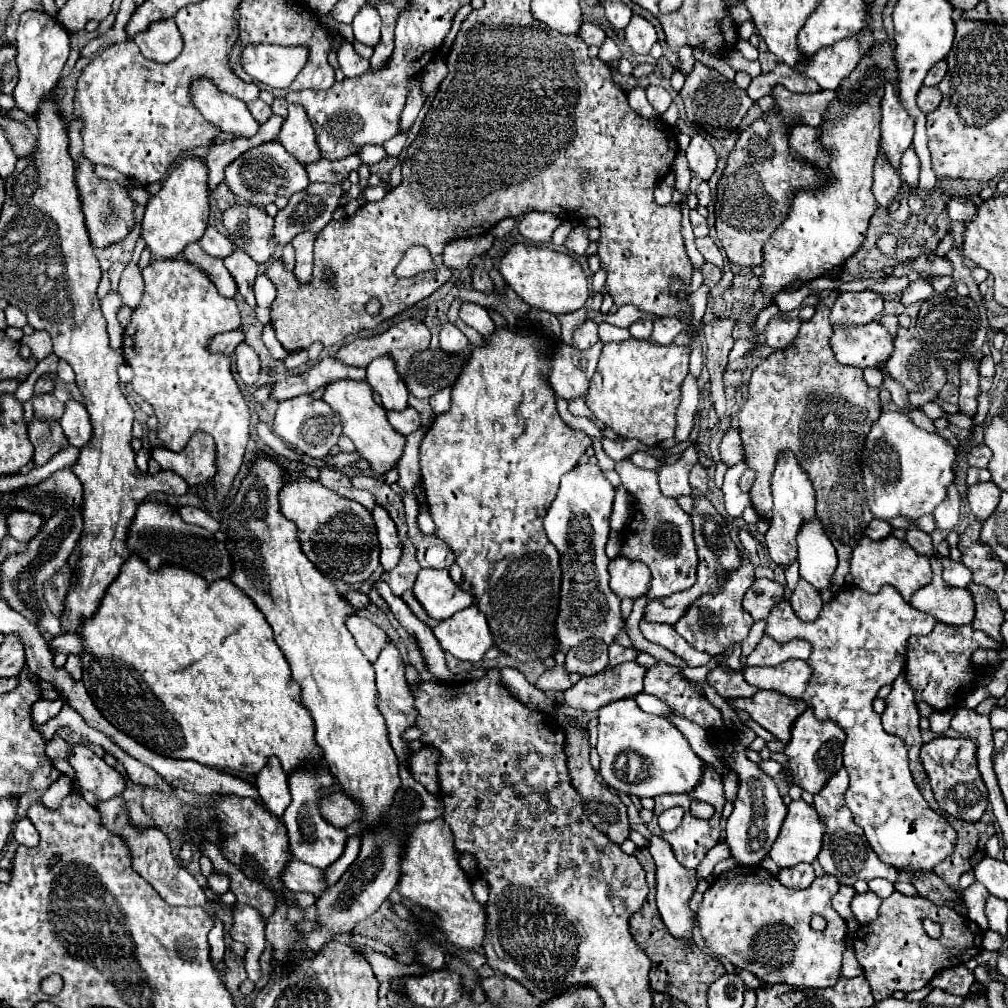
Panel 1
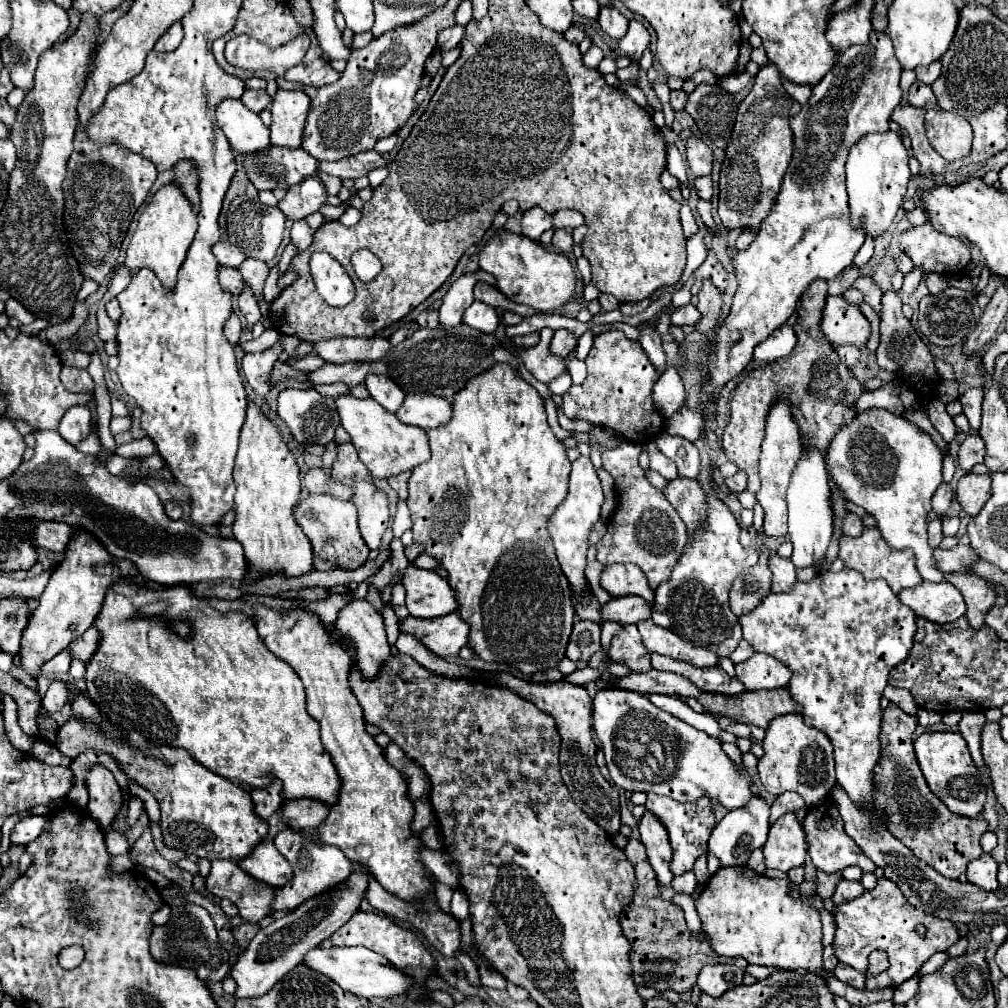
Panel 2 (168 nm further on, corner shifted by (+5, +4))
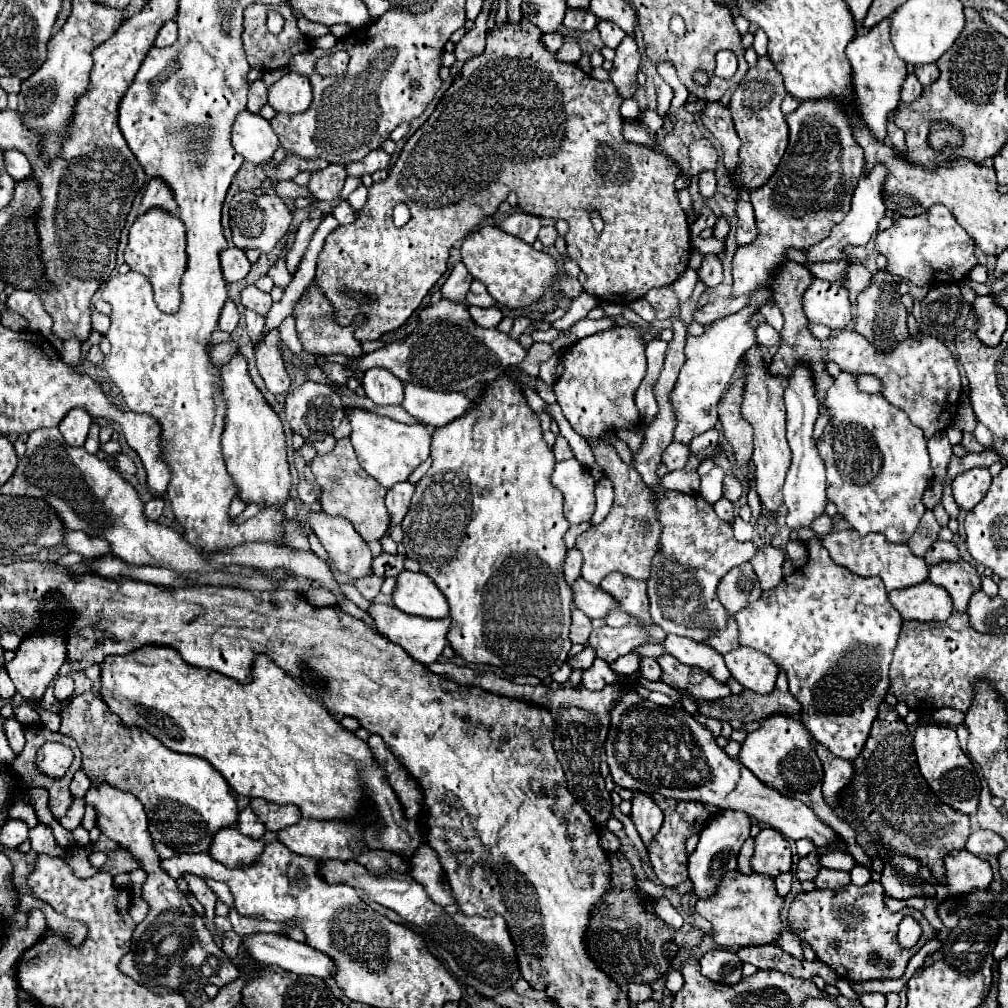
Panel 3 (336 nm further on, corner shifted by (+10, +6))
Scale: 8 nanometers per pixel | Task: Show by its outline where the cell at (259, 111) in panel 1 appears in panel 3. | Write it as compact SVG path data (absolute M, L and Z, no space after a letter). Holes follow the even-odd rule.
M257 79L255 83L251 83L249 87L249 101L247 101L247 111L251 113L259 113L259 109L267 103L267 85Z

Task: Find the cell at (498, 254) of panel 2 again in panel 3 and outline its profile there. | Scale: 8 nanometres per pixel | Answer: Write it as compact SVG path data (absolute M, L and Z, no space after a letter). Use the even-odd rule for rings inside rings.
M485 225L477 231L473 231L461 245L463 263L473 275L473 279L479 279L485 283L491 297L505 307L521 309L529 307L543 299L549 283L559 273L557 261L547 251L535 251L525 241L517 239L515 235L509 235L497 225Z

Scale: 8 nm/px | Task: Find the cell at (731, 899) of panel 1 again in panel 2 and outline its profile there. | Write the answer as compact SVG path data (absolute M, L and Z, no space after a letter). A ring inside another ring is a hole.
M724 867L718 869L700 897L696 899L696 909L702 919L702 929L710 935L710 945L718 955L744 957L748 963L766 965L788 971L822 971L822 933L820 933L820 913L814 907L802 905L788 895L788 887L798 889L804 895L816 893L816 881L794 885L786 879L770 879L766 875L754 873L750 867Z

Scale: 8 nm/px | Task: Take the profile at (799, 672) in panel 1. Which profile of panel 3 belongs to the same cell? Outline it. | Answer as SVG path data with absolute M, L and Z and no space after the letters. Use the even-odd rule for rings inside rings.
M739 647L725 655L725 663L731 675L745 689L757 691L757 693L773 691L779 669L765 653L749 649L749 647Z

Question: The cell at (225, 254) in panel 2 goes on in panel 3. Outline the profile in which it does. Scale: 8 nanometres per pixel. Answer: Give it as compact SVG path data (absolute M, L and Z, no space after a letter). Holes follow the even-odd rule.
M237 247L223 249L219 259L221 259L221 267L223 267L223 277L227 283L241 281L251 269L251 263L249 263L245 251L241 251Z

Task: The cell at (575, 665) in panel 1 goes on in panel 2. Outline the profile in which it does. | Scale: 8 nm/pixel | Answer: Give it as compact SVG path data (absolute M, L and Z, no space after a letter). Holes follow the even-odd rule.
M578 621L572 629L572 637L566 649L566 657L572 661L588 661L600 649L600 625L594 621Z

